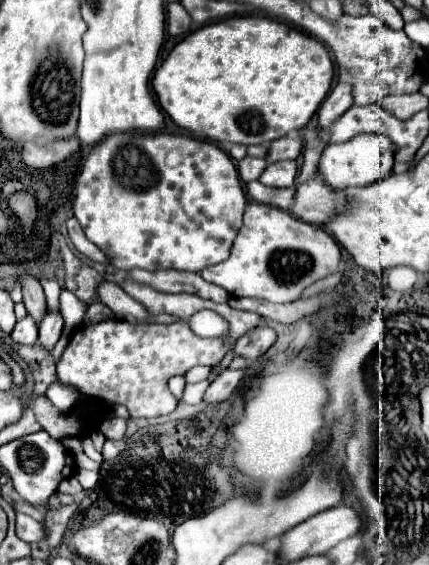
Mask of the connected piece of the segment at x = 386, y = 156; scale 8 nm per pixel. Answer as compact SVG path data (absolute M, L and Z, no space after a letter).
M361 134L353 136L347 142L331 144L327 150L323 150L319 160L319 172L325 184L331 188L347 188L347 186L367 186L371 182L383 180L391 174L395 164L395 146L389 136L383 134Z

